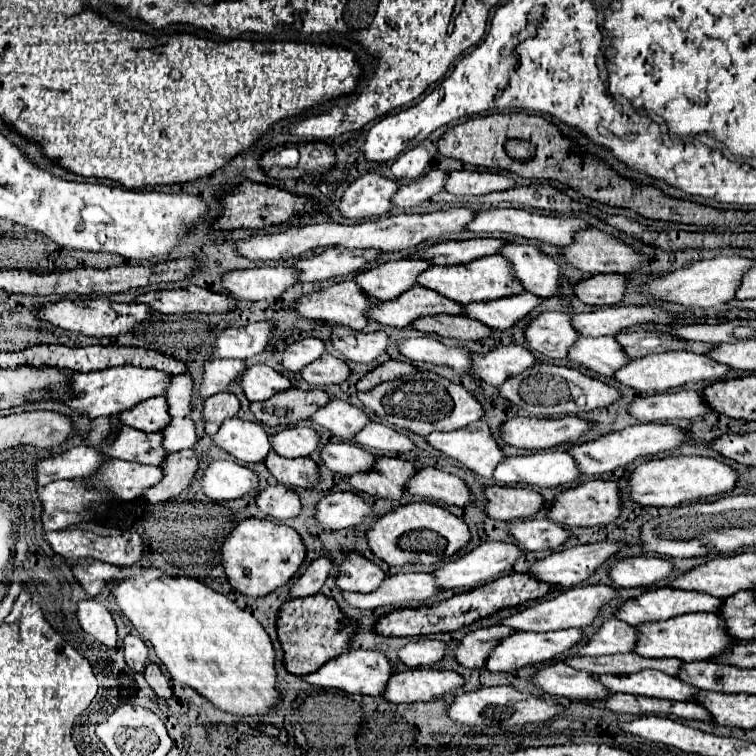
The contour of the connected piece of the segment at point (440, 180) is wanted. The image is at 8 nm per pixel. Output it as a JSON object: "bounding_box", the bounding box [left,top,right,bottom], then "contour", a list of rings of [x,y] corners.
{"bounding_box":[393,170,447,208],"contour":[[[431,170],[419,180],[403,182],[397,196],[393,196],[393,204],[407,208],[407,206],[421,206],[431,202],[431,198],[445,190],[447,172],[443,170]]]}

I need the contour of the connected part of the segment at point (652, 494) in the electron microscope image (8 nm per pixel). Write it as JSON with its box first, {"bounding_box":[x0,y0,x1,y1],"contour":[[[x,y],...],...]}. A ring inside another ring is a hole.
{"bounding_box":[631,456,739,506],"contour":[[[677,456],[677,458],[653,458],[639,464],[631,476],[631,498],[643,506],[679,506],[681,502],[697,502],[707,496],[719,496],[733,492],[739,480],[739,472],[729,464],[711,456]]]}

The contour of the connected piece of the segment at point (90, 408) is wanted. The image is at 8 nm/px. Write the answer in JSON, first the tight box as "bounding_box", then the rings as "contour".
{"bounding_box":[61,366,171,418],"contour":[[[121,366],[121,368],[105,368],[99,372],[81,372],[73,376],[73,398],[61,398],[61,402],[69,404],[75,412],[87,414],[91,418],[109,416],[117,412],[125,412],[129,408],[135,408],[137,404],[155,398],[165,396],[167,388],[171,384],[171,374],[153,370],[153,368],[137,368],[137,366]]]}

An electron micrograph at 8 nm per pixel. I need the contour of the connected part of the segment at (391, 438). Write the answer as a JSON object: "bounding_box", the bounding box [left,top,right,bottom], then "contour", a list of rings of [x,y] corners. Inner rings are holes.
{"bounding_box":[357,422,415,452],"contour":[[[371,422],[369,428],[363,428],[361,434],[357,434],[357,444],[363,448],[379,448],[379,450],[393,450],[393,452],[415,450],[415,444],[411,442],[409,436],[377,422]]]}

